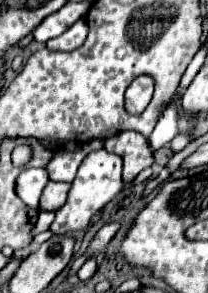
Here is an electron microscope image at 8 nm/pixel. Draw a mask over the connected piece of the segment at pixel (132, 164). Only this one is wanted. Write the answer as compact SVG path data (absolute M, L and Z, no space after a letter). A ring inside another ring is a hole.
M123 132L105 140L105 150L123 158L123 182L129 184L139 172L153 164L153 152L147 146L147 138L139 132Z

